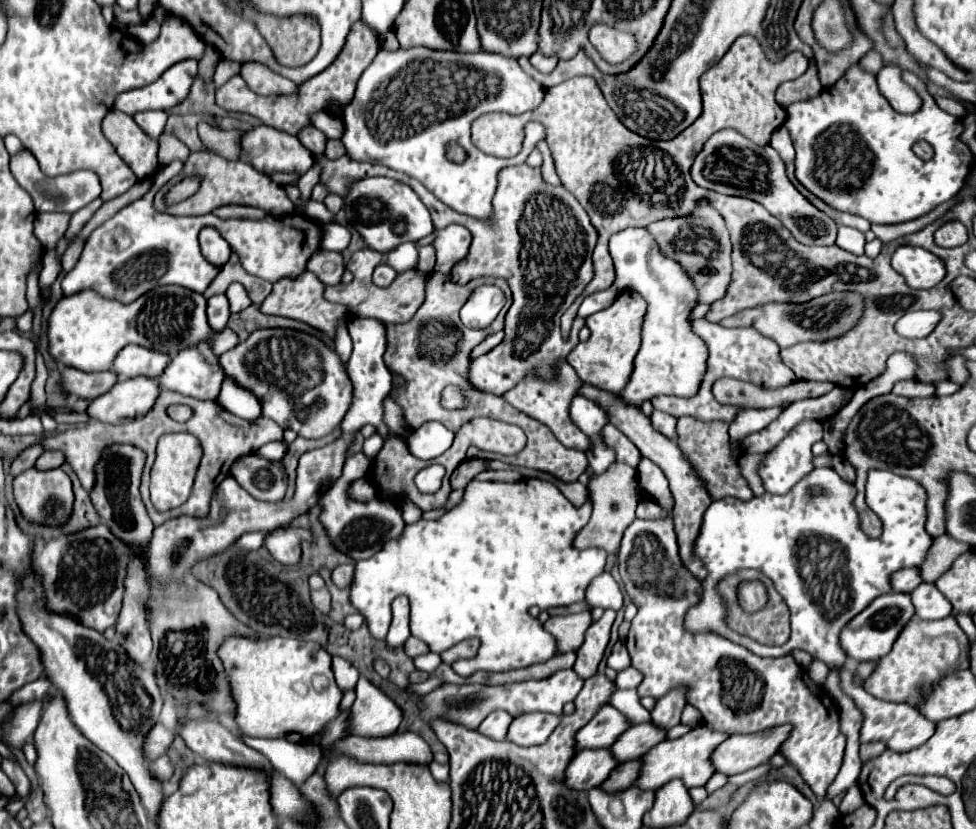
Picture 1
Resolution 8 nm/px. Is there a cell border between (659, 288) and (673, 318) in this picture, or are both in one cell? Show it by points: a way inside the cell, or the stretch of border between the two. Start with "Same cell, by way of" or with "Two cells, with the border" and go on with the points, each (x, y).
Same cell, by way of (664, 303)

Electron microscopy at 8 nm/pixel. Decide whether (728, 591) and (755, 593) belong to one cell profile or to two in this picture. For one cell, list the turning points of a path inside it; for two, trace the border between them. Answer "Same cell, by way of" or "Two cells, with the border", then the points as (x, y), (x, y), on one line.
Two cells, with the border (742, 581), (737, 586), (737, 600), (739, 606), (743, 609), (745, 615)

